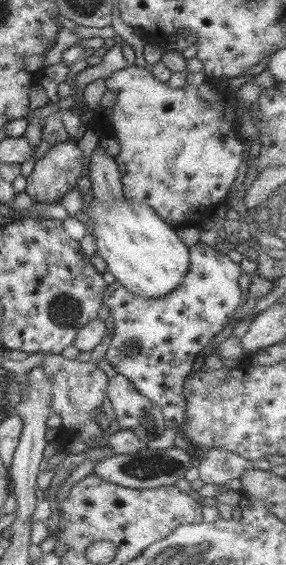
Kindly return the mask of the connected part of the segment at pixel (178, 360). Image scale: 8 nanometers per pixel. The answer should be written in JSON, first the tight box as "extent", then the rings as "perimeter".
{"extent":[103,240,243,429],"perimeter":[[[199,240],[190,248],[189,268],[178,293],[156,299],[137,297],[127,292],[117,280],[105,290],[103,302],[109,306],[115,322],[115,336],[109,343],[107,360],[117,373],[133,380],[132,385],[137,392],[152,400],[161,409],[168,429],[181,426],[185,420],[186,400],[182,393],[185,377],[191,372],[195,358],[201,354],[201,350],[231,322],[233,312],[243,302],[242,279],[243,272],[239,263],[231,261],[227,254]]]}

